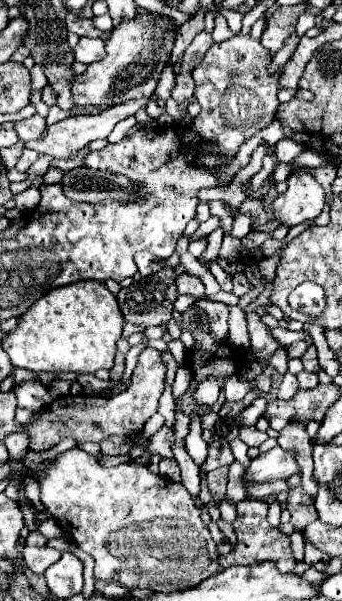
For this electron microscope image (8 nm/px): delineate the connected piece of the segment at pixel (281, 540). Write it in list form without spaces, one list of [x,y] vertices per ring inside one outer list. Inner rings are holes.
[[[244,499],[242,503],[238,503],[238,515],[234,521],[234,531],[238,537],[236,547],[228,553],[228,555],[220,555],[218,565],[220,569],[232,567],[232,565],[254,565],[260,561],[276,561],[278,569],[282,573],[290,573],[296,565],[292,547],[290,547],[290,537],[284,535],[280,529],[270,527],[270,523],[266,521],[266,513],[268,513],[268,503],[260,501],[260,499]]]

